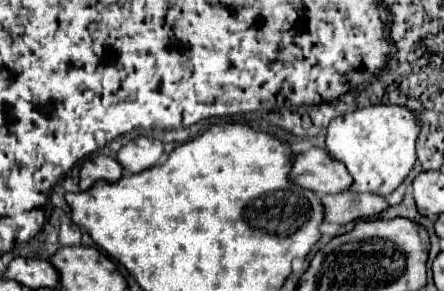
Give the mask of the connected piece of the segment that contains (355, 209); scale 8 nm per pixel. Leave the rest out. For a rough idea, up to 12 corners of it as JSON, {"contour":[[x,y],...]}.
{"contour":[[374,193],[322,197],[326,221],[350,223],[388,209]]}

